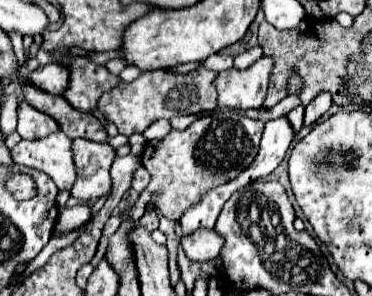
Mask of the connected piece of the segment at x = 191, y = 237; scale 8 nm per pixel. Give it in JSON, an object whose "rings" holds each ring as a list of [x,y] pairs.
{"rings":[[[199,228],[181,238],[181,246],[191,262],[207,262],[219,256],[219,236],[215,230]]]}

